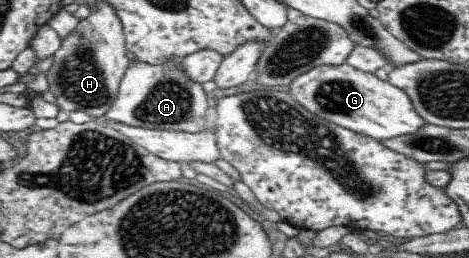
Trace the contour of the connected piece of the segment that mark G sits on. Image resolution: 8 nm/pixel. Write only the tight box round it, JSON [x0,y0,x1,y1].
[284,62,426,140]

